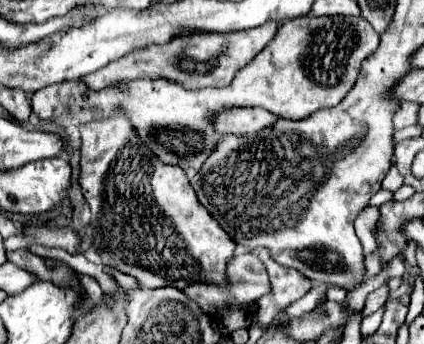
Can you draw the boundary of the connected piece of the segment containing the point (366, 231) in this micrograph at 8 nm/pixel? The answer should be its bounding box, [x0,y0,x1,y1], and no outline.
[353,205,380,255]

